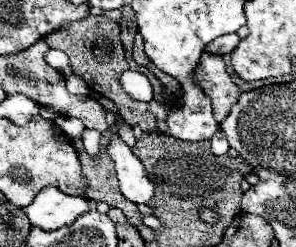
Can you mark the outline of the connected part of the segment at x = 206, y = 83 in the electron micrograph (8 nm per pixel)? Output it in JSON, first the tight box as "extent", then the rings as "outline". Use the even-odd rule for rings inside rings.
{"extent":[195,54,241,122],"outline":[[[201,54],[199,66],[195,66],[195,84],[207,94],[207,98],[211,98],[217,122],[221,122],[229,114],[231,106],[241,96],[237,80],[227,72],[227,64],[221,54]]]}

